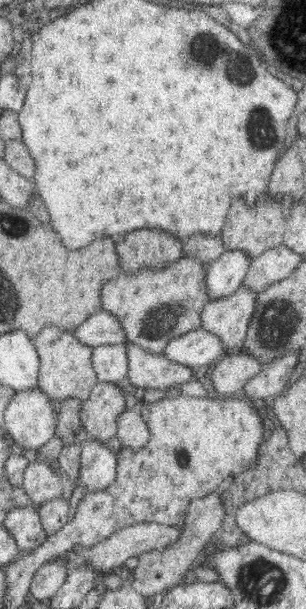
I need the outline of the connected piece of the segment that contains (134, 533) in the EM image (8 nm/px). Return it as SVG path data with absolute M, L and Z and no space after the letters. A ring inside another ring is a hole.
M142 522L132 524L119 530L116 530L108 539L98 542L92 547L84 547L80 551L66 551L64 554L58 555L54 560L64 560L68 569L81 566L88 562L98 573L106 572L121 566L126 559L130 557L142 557L147 551L162 550L172 543L176 543L182 535L181 526L165 526L162 524L153 524L150 522Z

